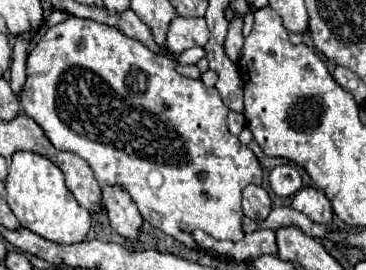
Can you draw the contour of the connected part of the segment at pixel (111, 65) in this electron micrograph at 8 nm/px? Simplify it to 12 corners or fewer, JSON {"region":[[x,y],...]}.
{"region":[[95,20],[21,106],[187,248],[239,242],[255,154],[217,88]]}

